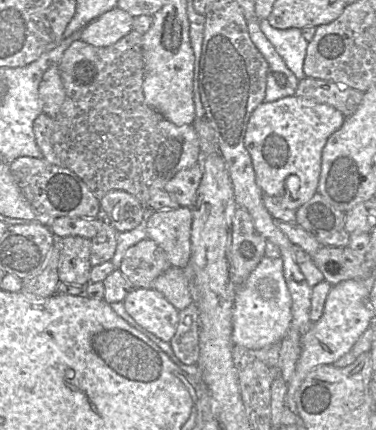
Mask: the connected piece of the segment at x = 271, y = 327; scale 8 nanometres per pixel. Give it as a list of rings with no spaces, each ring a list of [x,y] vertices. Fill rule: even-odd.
[[[264,256],[247,280],[237,288],[233,307],[234,344],[261,349],[281,342],[292,324],[292,297],[288,289],[283,259]]]

